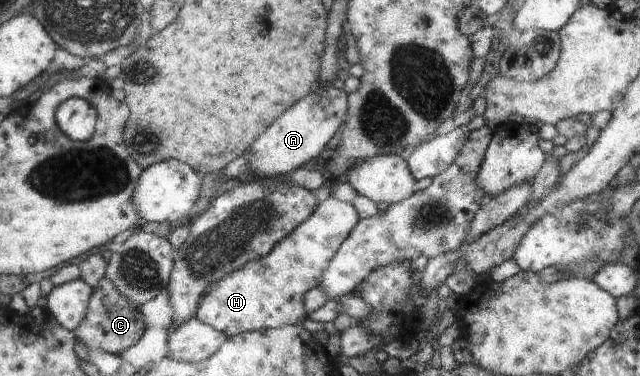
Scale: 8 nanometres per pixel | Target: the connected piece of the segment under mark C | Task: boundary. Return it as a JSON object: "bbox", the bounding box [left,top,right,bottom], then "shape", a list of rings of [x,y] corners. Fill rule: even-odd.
{"bbox":[74,277,144,353],"shape":[[[104,277],[96,287],[93,287],[92,299],[84,319],[86,323],[82,323],[82,327],[74,333],[86,347],[100,347],[108,353],[122,353],[124,349],[134,345],[144,333],[142,315],[136,309],[137,306],[137,304],[132,305],[132,302],[122,295],[108,278]],[[96,329],[100,329],[100,333],[96,333]]]}

